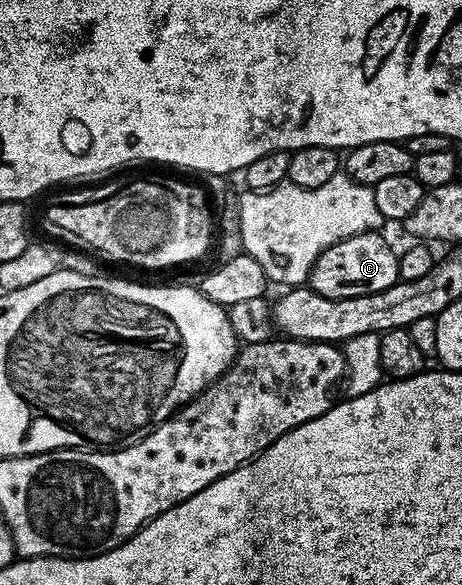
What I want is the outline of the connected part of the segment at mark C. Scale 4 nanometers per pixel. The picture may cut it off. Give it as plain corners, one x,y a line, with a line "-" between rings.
368,231
365,233
355,233
349,239
341,239
337,243
333,243
333,247
329,247
325,251
321,251
321,255
317,255
317,259
311,268
309,278
309,288
317,295
325,295
325,299
353,299
357,295
373,295
377,291
385,291
385,287
393,287
395,282
399,280
399,253
396,250
391,250
391,245
382,237
382,232

